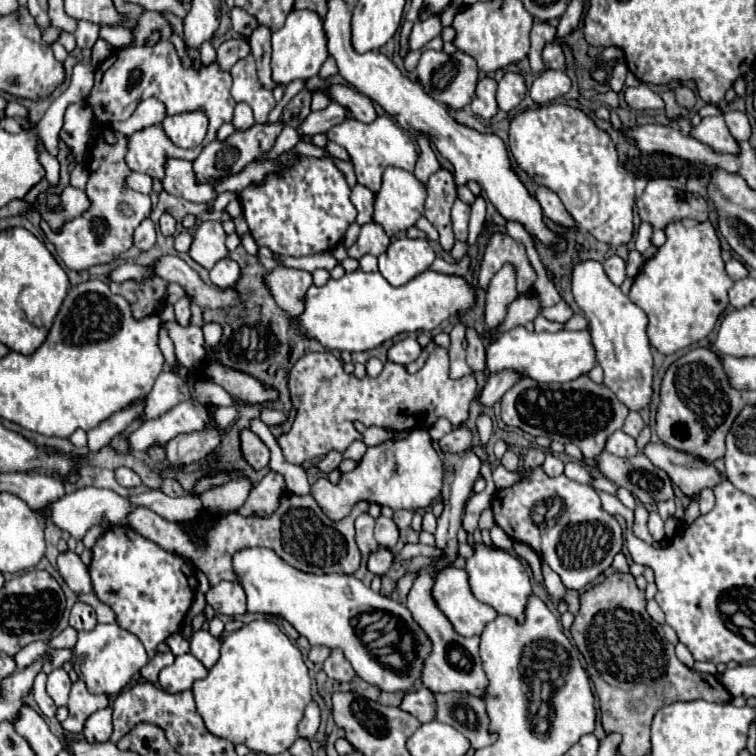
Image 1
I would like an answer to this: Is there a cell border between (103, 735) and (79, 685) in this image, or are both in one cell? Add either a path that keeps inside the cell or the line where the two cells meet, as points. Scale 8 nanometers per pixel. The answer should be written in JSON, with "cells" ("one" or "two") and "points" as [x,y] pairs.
{"cells":"two","points":[[82,735],[87,718],[93,712],[98,712],[111,705]]}

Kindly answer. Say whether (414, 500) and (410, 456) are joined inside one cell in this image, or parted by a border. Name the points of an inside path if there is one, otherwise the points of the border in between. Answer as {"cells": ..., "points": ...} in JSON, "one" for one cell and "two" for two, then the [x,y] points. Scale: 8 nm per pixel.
{"cells":"one","points":[[415,479]]}

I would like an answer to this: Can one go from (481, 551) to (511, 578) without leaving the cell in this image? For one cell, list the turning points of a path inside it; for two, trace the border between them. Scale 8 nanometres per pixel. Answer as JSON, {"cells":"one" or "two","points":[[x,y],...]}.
{"cells":"one","points":[[508,579]]}

